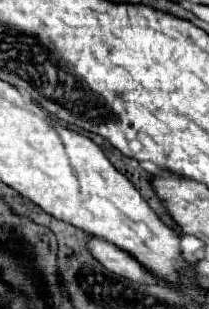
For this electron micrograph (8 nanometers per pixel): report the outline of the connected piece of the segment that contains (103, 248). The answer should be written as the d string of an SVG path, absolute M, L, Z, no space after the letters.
M90 238L86 242L86 248L104 268L108 268L110 272L114 272L118 276L124 276L124 278L130 278L130 280L142 282L142 284L144 282L146 284L156 284L158 282L154 276L144 272L144 268L140 268L140 264L136 264L134 258L130 258L124 250L116 248L114 244L110 244L106 240Z

